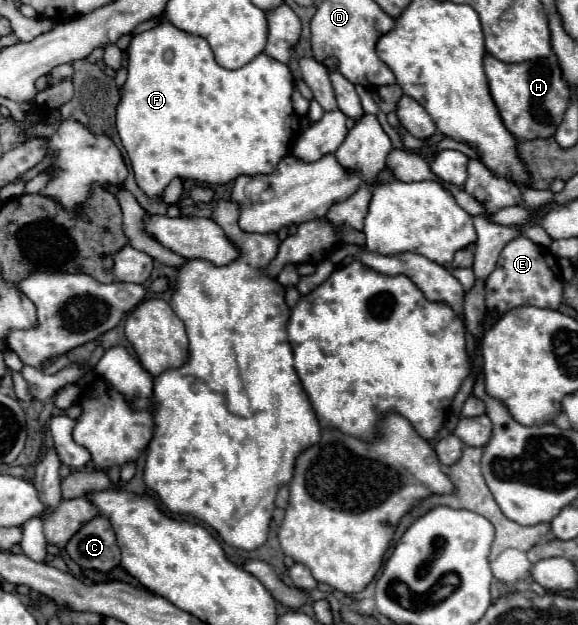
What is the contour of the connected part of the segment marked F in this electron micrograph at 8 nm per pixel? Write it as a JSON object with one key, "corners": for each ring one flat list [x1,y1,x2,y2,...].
{"corners":[[163,20,161,24,157,24,155,28,141,32,133,38,131,42,131,50,129,50,129,66,127,66,127,82,121,88,121,98,119,98,119,106,117,106,117,114,115,114,115,126,121,138,123,148,127,150,127,156,131,160,131,168,135,174,135,182,137,186,149,196,149,198,159,198,163,194,163,190,169,186,169,182,173,178,179,180,197,180,197,182,207,182,207,184,227,184,231,180,235,180,237,176,257,176,257,174,273,174,279,166,279,162,289,154,295,138,299,136,299,116,295,114,293,106,291,106,291,94,293,94,293,78,289,68,285,68,281,62,269,58,267,54,259,54,255,60,251,60,249,64,245,64,243,68,237,70,227,70,223,66,217,64,211,46,207,44,205,38,183,32,179,28,175,28,173,24,169,24,167,20]]}

